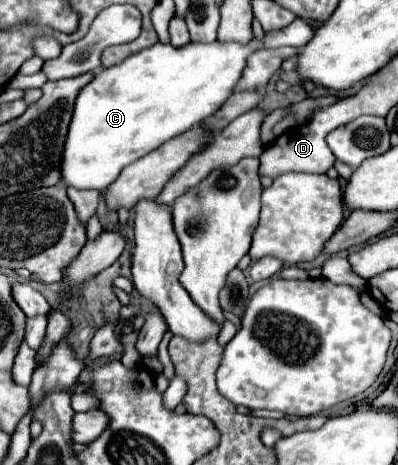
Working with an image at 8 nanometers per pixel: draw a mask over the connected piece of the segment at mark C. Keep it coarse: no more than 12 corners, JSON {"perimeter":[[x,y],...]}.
{"perimeter":[[155,43],[77,95],[61,183],[103,191],[211,117],[261,47]]}

